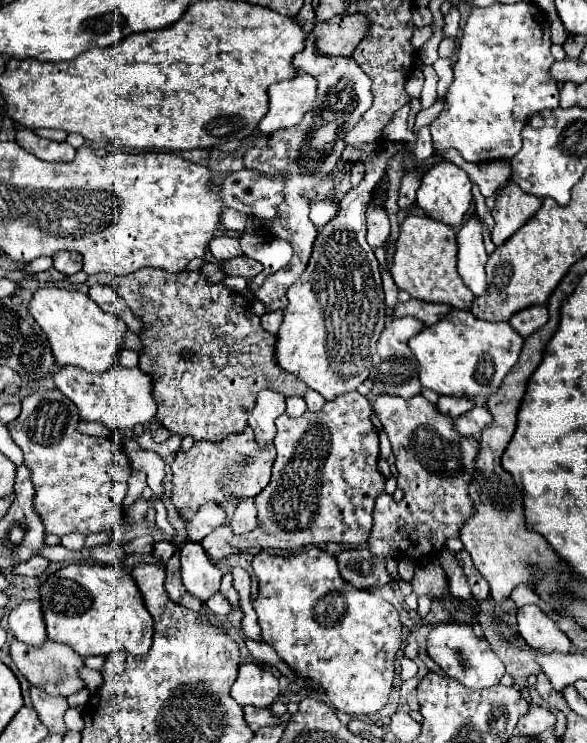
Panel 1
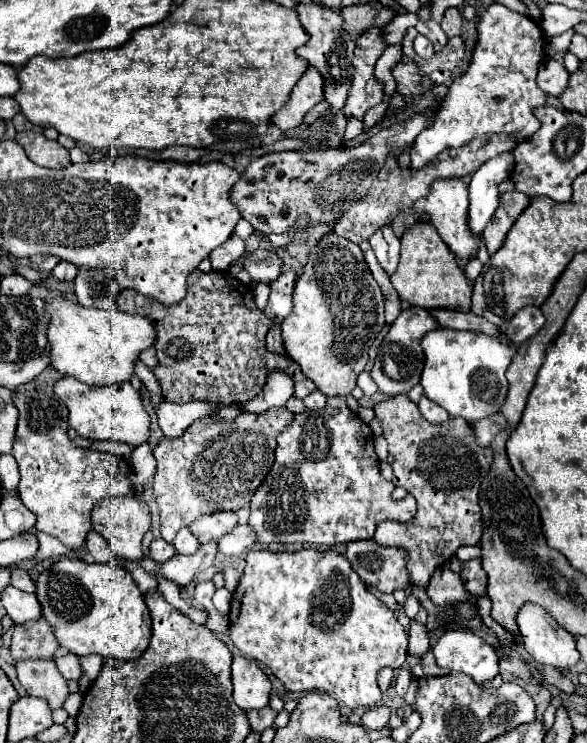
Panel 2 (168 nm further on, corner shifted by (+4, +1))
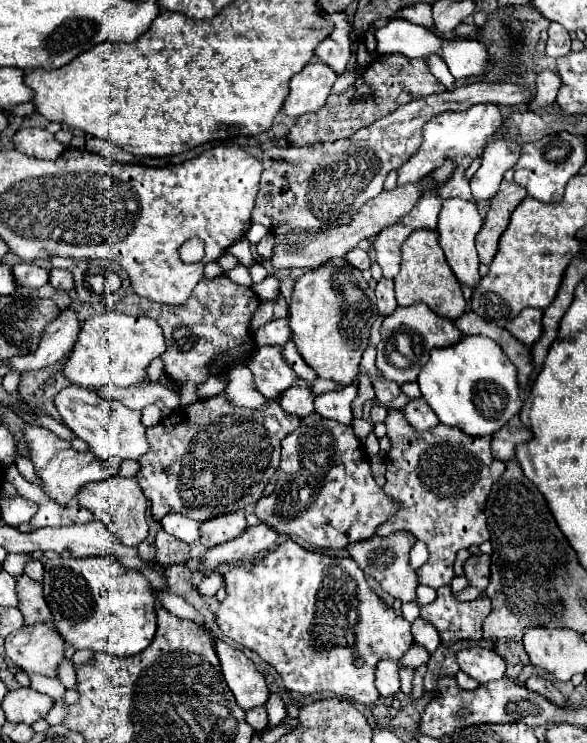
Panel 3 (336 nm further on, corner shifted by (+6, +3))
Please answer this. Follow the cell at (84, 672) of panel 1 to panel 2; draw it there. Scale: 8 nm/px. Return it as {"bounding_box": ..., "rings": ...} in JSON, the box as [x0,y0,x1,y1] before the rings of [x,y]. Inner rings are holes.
{"bounding_box":[56,654,82,680],"rings":[[[62,654],[56,658],[56,666],[60,674],[66,680],[80,680],[82,678],[82,668],[80,668],[80,658],[76,654]]]}

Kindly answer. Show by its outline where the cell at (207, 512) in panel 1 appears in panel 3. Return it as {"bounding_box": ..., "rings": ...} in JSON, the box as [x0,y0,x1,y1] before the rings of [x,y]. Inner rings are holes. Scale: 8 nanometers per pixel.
{"bounding_box":[200,512,248,548],"rings":[[[244,512],[216,516],[216,520],[206,520],[204,524],[200,524],[200,542],[206,548],[212,548],[238,538],[240,534],[244,534],[244,528],[248,528]]]}

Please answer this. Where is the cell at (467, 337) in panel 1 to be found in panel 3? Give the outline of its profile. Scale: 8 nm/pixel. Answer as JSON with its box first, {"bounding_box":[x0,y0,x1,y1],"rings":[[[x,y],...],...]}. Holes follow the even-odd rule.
{"bounding_box":[417,336,522,436],"rings":[[[464,336],[458,344],[448,348],[436,348],[430,352],[428,364],[420,370],[417,383],[420,384],[422,398],[434,410],[438,420],[446,426],[460,428],[468,436],[488,436],[496,434],[508,424],[508,420],[522,410],[520,388],[516,380],[516,368],[504,354],[504,350],[486,336]]]}

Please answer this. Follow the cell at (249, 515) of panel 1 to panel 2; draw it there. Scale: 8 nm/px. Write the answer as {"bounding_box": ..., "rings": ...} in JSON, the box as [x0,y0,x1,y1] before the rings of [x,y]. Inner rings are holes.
{"bounding_box":[218,524,256,556],"rings":[[[238,524],[230,534],[226,534],[218,542],[218,548],[226,556],[236,556],[236,554],[242,554],[246,548],[254,546],[254,542],[256,542],[254,530],[248,524]]]}

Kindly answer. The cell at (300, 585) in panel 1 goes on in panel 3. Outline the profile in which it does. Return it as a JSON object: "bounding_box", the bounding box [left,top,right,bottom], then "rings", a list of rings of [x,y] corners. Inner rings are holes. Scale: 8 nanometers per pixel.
{"bounding_box":[216,538,414,704],"rings":[[[288,538],[274,552],[260,558],[252,566],[252,572],[232,568],[224,574],[224,580],[228,596],[216,612],[218,628],[224,638],[234,640],[268,662],[282,676],[282,682],[290,692],[330,692],[342,698],[352,698],[358,704],[374,704],[380,698],[374,686],[378,662],[400,660],[414,644],[410,622],[398,616],[376,596],[352,558],[308,552]]]}

